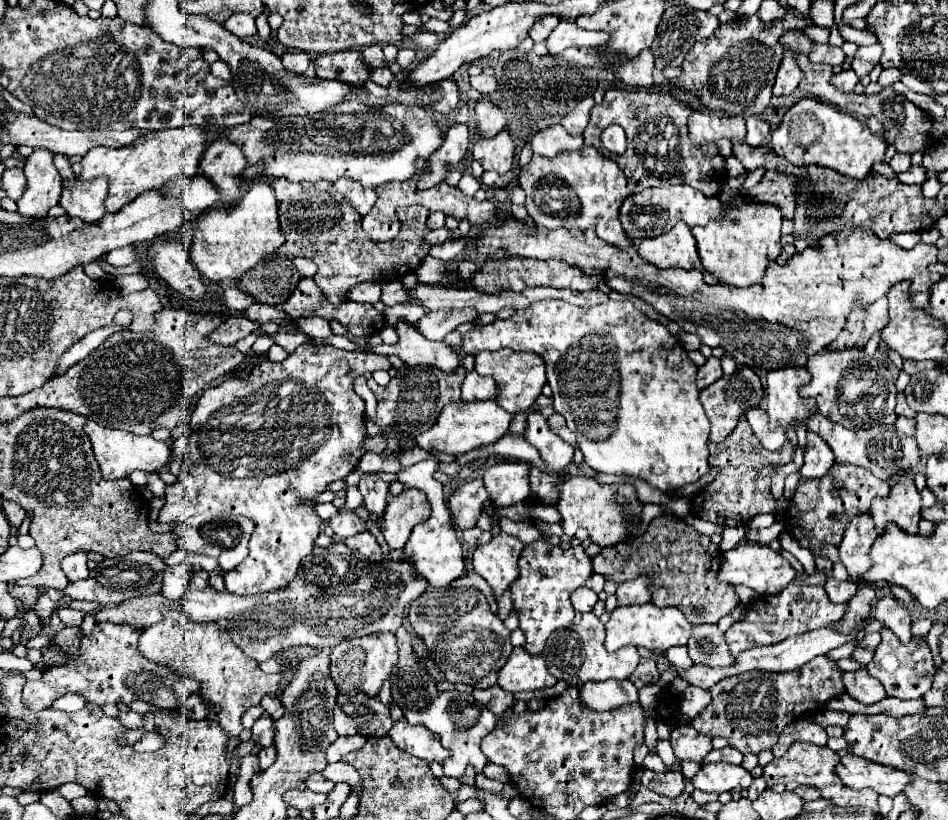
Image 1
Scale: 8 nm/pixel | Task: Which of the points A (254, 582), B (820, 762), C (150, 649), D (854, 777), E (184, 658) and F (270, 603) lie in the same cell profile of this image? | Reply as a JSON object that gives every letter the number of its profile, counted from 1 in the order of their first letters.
{"A":1,"B":2,"C":3,"D":4,"E":3,"F":5}

